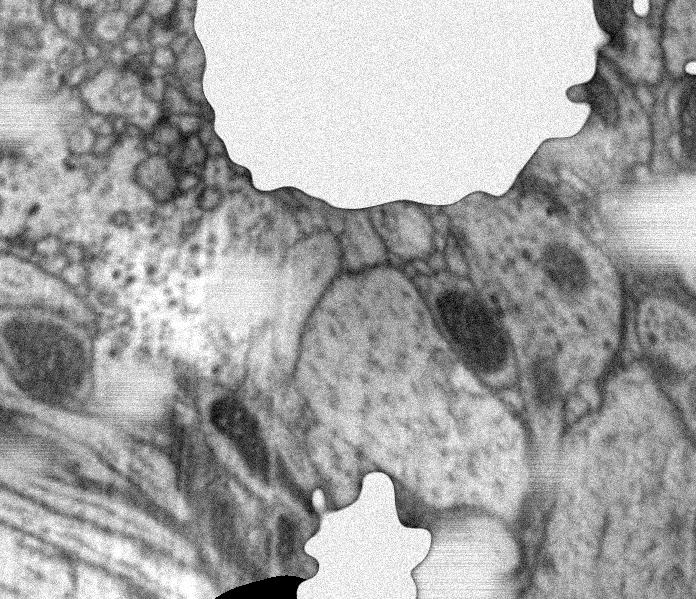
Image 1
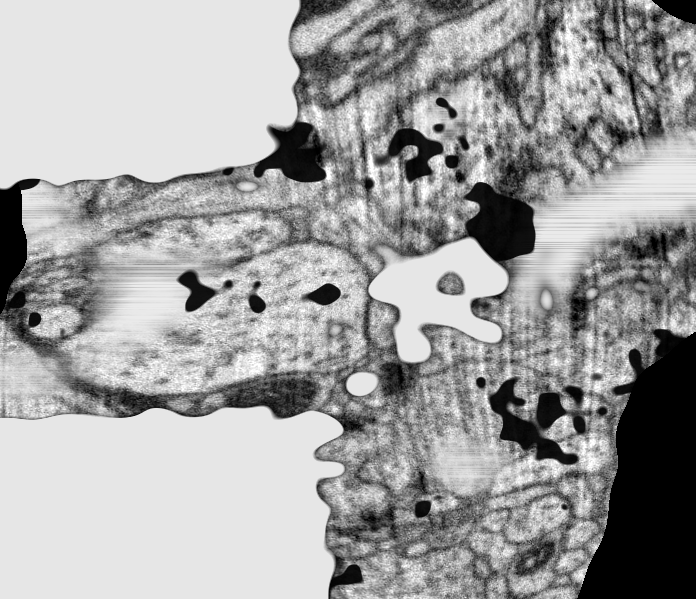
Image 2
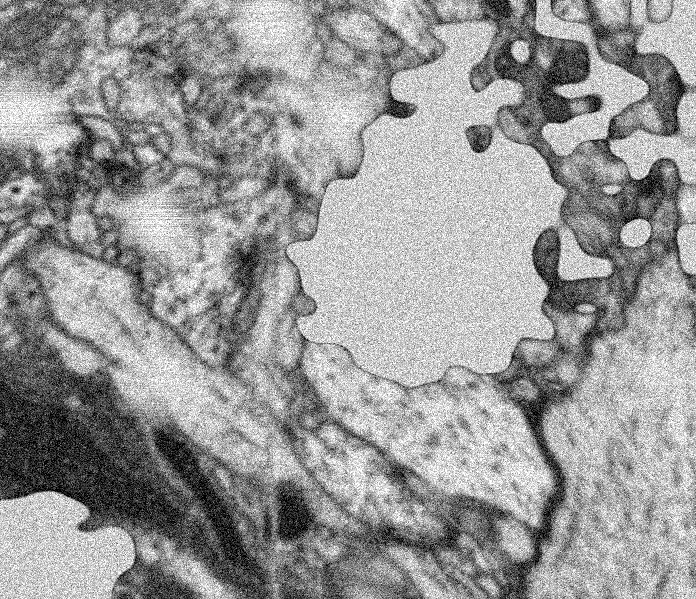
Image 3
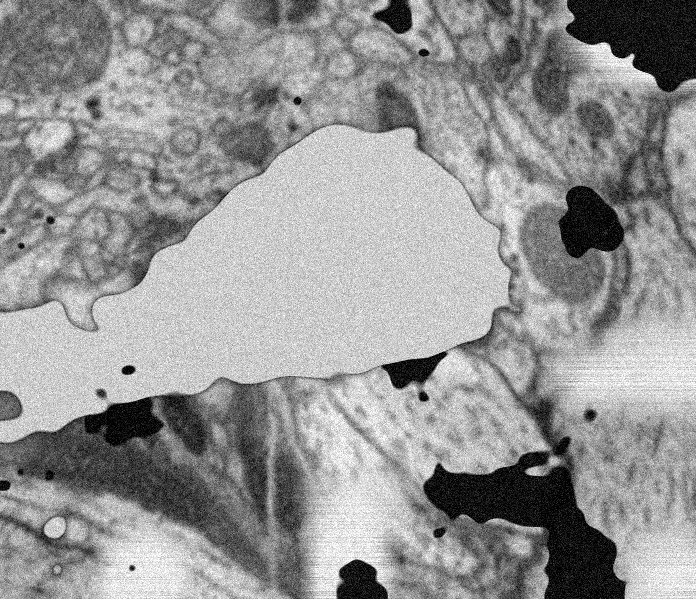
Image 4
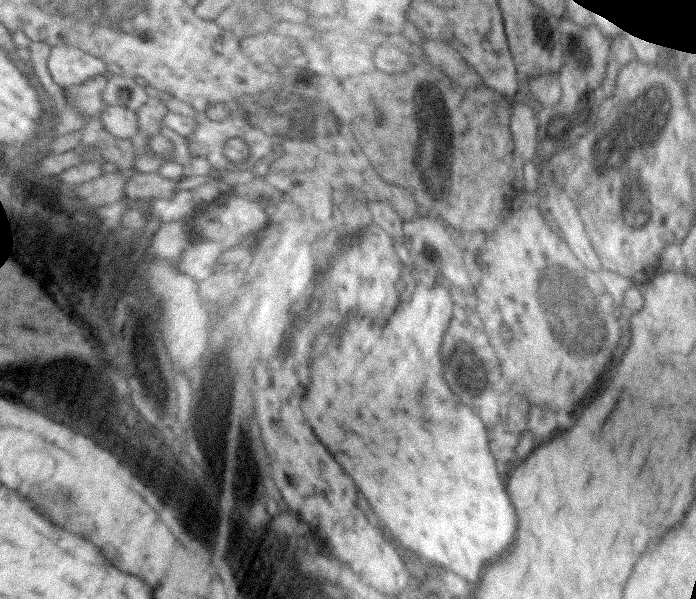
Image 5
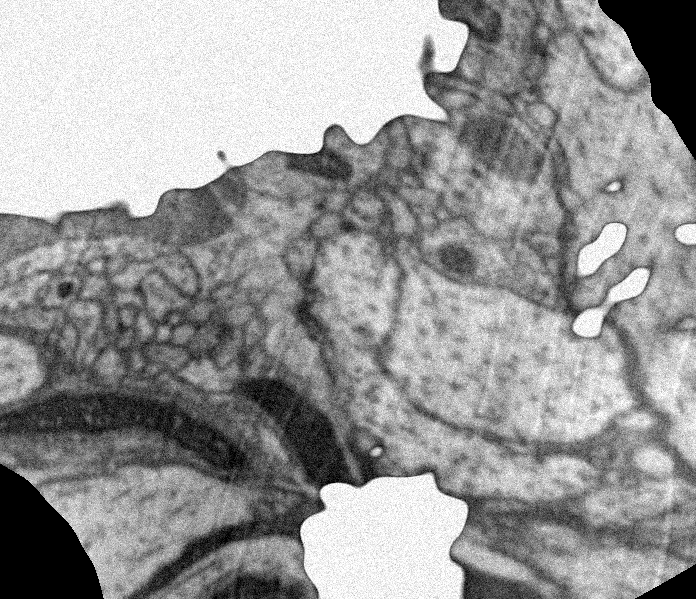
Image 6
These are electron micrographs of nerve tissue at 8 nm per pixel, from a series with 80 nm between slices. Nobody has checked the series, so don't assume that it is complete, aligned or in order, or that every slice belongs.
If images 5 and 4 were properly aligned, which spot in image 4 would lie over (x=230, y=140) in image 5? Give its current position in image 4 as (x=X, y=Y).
(x=192, y=178)

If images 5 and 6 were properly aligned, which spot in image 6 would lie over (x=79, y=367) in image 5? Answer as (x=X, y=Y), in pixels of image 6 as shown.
(x=185, y=510)

